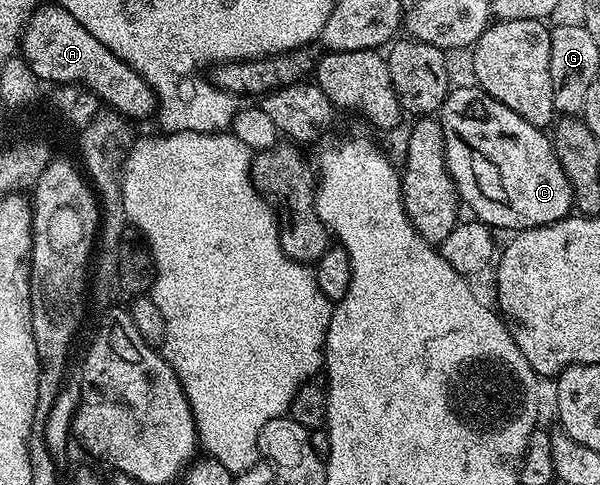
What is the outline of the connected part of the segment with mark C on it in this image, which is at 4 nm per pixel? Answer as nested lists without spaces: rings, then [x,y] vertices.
[[[452,87],[437,116],[439,123],[443,125],[447,169],[456,190],[459,191],[460,201],[466,207],[467,204],[471,207],[470,215],[492,230],[545,228],[572,215],[575,199],[571,193],[569,178],[565,178],[561,162],[557,162],[557,154],[551,145],[550,135],[544,129],[525,122],[521,114],[513,114],[509,106],[501,106],[501,102],[497,102],[497,98],[490,96],[483,88],[470,87]]]

